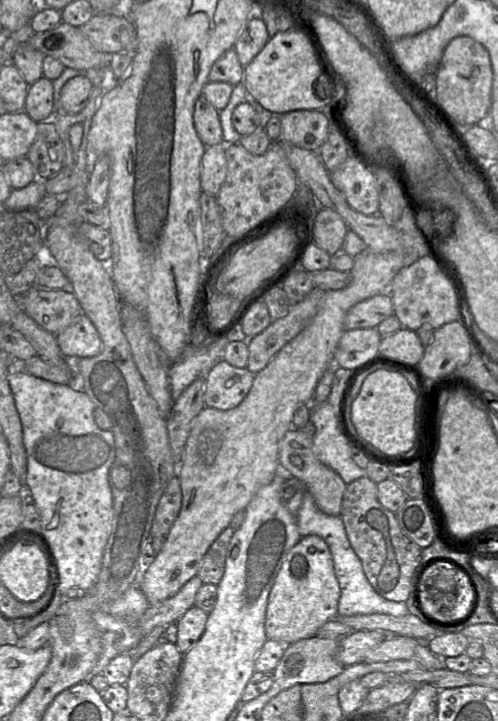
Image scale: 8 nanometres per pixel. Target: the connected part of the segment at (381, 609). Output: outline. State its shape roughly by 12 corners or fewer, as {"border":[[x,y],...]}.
{"border":[[309,491],[297,513],[302,537],[330,549],[339,616],[409,614],[406,602],[374,590],[339,515]]}

